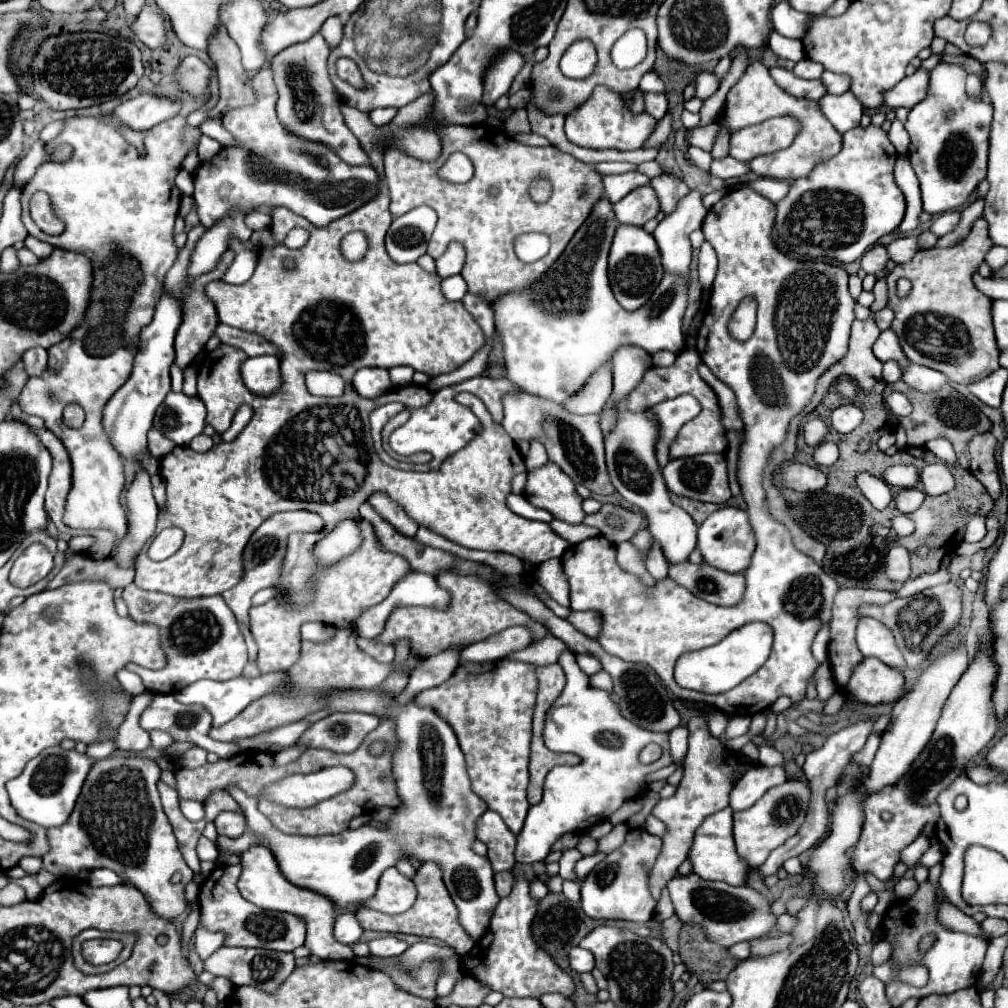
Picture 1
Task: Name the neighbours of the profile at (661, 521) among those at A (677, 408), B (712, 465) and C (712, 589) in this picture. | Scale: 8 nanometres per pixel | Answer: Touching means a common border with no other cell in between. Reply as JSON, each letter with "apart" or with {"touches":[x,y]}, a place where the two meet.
{"A":{"touches":[657,439]},"B":{"touches":[664,480]},"C":{"touches":[679,564]}}

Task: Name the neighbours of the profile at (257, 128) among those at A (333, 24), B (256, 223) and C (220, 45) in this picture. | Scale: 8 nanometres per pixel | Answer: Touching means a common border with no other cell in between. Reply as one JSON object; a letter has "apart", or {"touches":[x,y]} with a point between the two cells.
{"A":"apart","B":{"touches":[257,210]},"C":{"touches":[243,105]}}

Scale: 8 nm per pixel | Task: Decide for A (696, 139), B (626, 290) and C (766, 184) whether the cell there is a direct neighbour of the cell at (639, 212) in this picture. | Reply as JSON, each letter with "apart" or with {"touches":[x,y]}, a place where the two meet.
{"A":"apart","B":{"touches":[630,224]},"C":"apart"}

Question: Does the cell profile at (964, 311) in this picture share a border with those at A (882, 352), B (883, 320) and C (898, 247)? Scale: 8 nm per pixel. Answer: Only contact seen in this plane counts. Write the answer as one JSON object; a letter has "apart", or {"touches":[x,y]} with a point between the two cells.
{"A":{"touches":[900,345]},"B":{"touches":[894,315]},"C":{"touches":[910,260]}}

